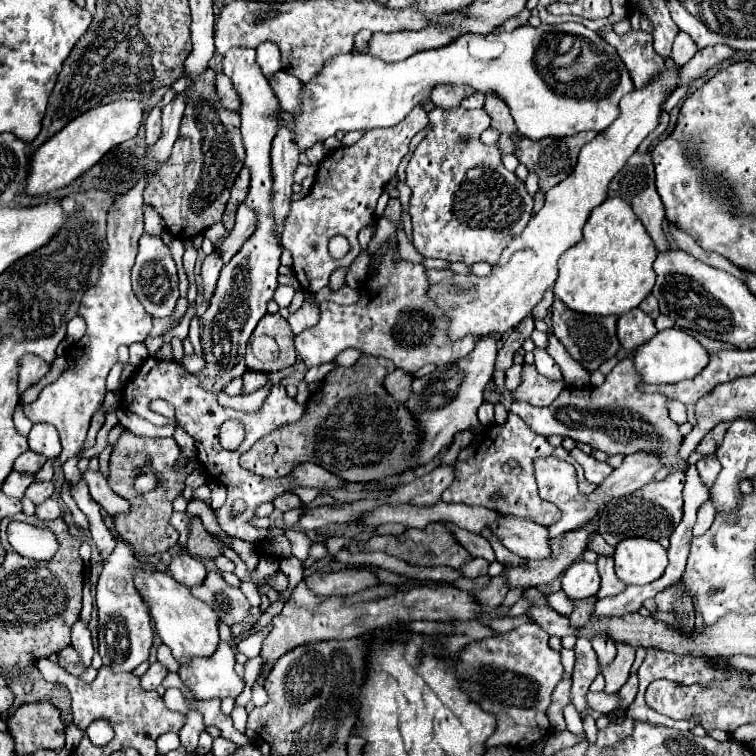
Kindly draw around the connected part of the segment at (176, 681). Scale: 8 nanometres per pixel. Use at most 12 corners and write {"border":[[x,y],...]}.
{"border":[[169,674],[162,685],[168,688],[179,688],[188,699],[195,696],[185,687],[177,674]]}

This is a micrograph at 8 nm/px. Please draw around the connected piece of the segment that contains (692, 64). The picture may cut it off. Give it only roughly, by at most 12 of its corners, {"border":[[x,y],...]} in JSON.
{"border":[[725,44],[697,50],[679,68],[677,86],[701,78],[733,50]]}

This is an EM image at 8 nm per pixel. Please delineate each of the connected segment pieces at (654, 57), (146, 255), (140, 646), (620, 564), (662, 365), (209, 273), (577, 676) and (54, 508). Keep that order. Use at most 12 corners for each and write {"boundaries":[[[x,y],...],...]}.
{"boundaries":[[[643,30],[603,38],[623,58],[635,88],[665,70]],[[143,234],[133,290],[153,318],[173,314],[179,278],[159,236]],[[125,542],[97,582],[99,656],[113,672],[149,658],[153,628]],[[651,538],[615,546],[615,572],[625,584],[663,576],[667,550]],[[677,328],[633,354],[647,384],[693,378],[707,350]],[[219,250],[203,260],[201,290],[211,298],[223,260]],[[589,640],[575,644],[571,704],[585,712],[585,694],[599,674]],[[49,498],[37,508],[41,520],[59,518],[57,500]]]}

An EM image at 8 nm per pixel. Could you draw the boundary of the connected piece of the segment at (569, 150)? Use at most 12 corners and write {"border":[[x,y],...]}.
{"border":[[595,132],[519,138],[515,156],[547,192],[573,172]]}

